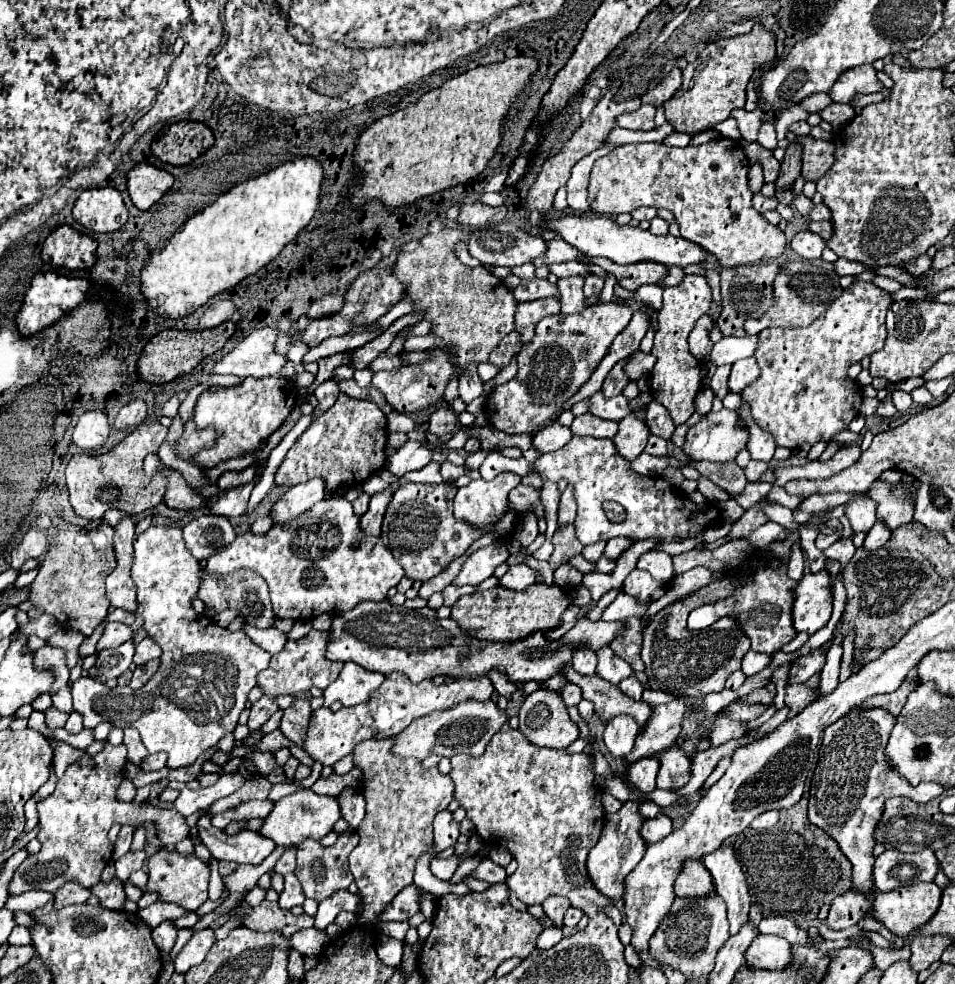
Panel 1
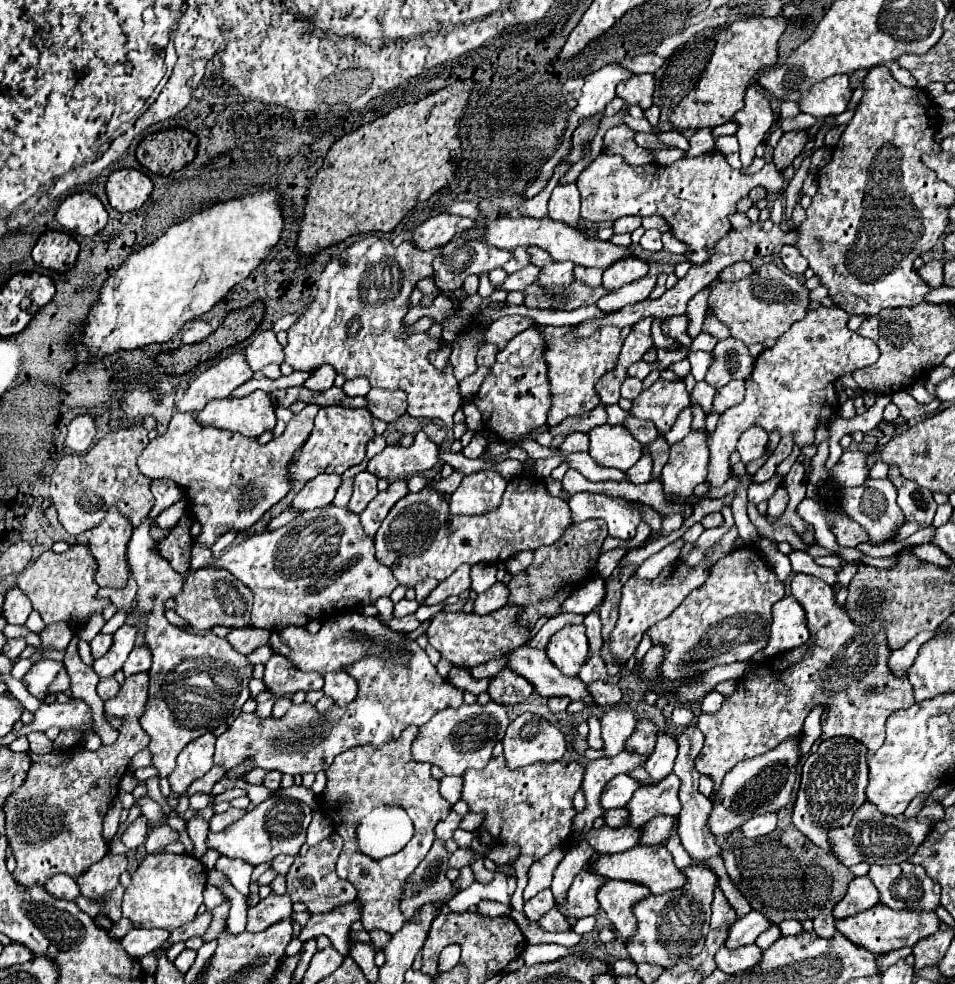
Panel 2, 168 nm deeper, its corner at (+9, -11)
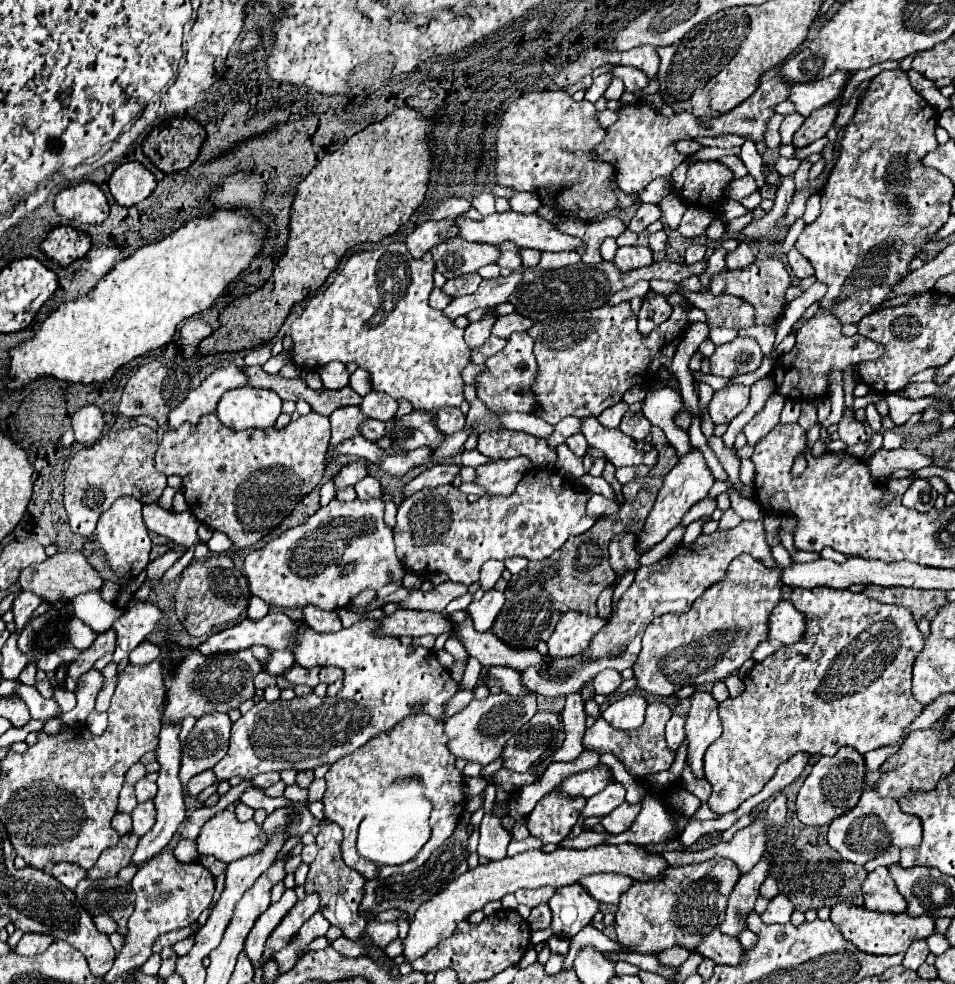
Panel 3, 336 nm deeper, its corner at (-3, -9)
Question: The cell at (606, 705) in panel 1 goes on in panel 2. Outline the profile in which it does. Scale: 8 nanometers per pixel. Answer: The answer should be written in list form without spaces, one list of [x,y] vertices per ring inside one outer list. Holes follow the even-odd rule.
[[[516,648],[508,660],[508,668],[522,674],[538,694],[542,696],[566,696],[570,700],[580,700],[586,706],[594,706],[592,694],[578,676],[564,676],[546,656],[544,650]]]

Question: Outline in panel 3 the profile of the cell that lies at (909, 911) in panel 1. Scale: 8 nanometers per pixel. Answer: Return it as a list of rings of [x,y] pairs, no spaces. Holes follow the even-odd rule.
[[[844,902],[832,906],[830,920],[838,926],[842,936],[848,942],[852,942],[858,950],[862,950],[866,954],[876,954],[876,956],[906,952],[914,940],[928,938],[930,934],[934,934],[934,918],[928,918],[928,916],[912,918],[906,912],[902,912],[902,914],[890,914],[890,912],[876,914],[874,910],[866,910],[864,906],[854,906],[854,904],[844,904]]]

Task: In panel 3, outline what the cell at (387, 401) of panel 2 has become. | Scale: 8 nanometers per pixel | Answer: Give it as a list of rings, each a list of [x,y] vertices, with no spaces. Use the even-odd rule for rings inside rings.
[[[376,390],[366,394],[360,404],[360,410],[366,418],[380,420],[380,422],[388,422],[396,414],[396,408],[398,408],[398,404],[392,396],[384,394],[384,392],[376,392]]]

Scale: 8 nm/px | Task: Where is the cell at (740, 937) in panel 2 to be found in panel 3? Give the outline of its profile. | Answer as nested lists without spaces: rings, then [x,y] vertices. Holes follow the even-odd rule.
[[[778,894],[776,898],[772,898],[768,902],[766,912],[762,914],[762,922],[764,924],[786,924],[786,922],[790,922],[792,912],[794,912],[792,902],[786,896]]]

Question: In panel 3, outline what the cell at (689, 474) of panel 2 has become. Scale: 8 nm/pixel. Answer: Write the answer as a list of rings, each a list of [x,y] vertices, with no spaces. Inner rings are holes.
[[[696,448],[690,454],[682,456],[680,462],[674,466],[674,470],[668,472],[668,476],[664,478],[664,484],[656,496],[656,502],[654,502],[650,514],[646,516],[642,532],[638,532],[638,536],[636,536],[636,550],[642,554],[642,552],[650,550],[652,546],[656,546],[658,542],[662,542],[662,538],[666,538],[666,534],[680,524],[680,520],[690,510],[690,506],[708,494],[712,484],[714,484],[714,476],[712,476],[706,460],[702,458],[702,454]]]

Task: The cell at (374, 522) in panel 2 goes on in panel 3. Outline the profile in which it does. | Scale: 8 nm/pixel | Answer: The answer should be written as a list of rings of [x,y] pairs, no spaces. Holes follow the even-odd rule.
[[[434,464],[432,468],[426,468],[420,476],[416,476],[414,480],[410,480],[404,486],[404,496],[410,496],[422,488],[436,488],[442,484],[452,484],[454,478],[460,474],[458,464]]]

